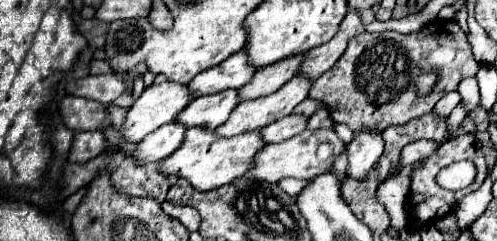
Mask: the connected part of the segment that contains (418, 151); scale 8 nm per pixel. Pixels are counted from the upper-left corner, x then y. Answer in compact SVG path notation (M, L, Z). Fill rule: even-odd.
M414 141L410 143L408 147L404 147L404 151L400 151L400 167L396 169L396 173L400 173L402 167L406 165L412 165L424 157L428 157L438 145L432 143L432 141Z

